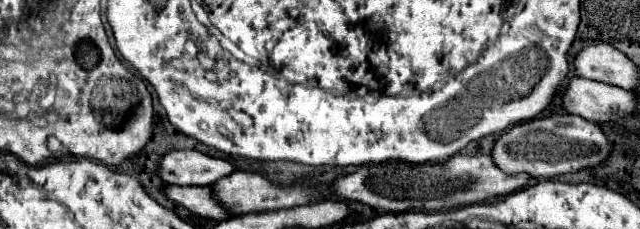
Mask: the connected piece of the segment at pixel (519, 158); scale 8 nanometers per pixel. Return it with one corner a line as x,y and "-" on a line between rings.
561,113
549,117
535,117
523,125
515,125
511,131
503,133
491,151
491,159
503,173
517,175
527,173
529,177
555,177
563,173
573,173
609,157
609,143
603,131
583,117

